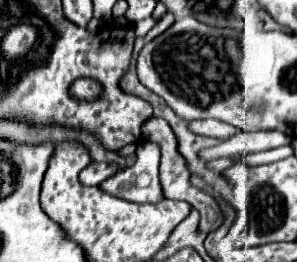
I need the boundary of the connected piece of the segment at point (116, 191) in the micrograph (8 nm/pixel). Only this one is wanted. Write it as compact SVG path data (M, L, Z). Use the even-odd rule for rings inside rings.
M142 142L136 150L136 162L130 168L116 172L98 184L106 194L136 202L136 204L158 204L164 194L158 180L160 150L152 142Z

